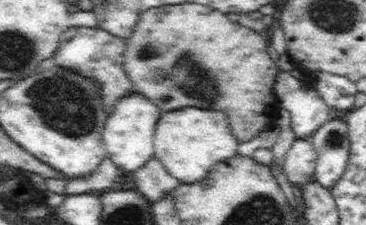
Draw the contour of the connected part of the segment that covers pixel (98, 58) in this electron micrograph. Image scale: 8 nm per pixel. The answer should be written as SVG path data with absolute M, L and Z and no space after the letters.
M73 27L63 35L60 47L55 51L52 58L55 63L63 68L73 68L73 70L81 72L83 76L95 78L101 84L103 104L109 113L115 101L125 92L134 89L132 81L126 76L121 64L121 55L125 48L125 39L114 37L101 27Z

